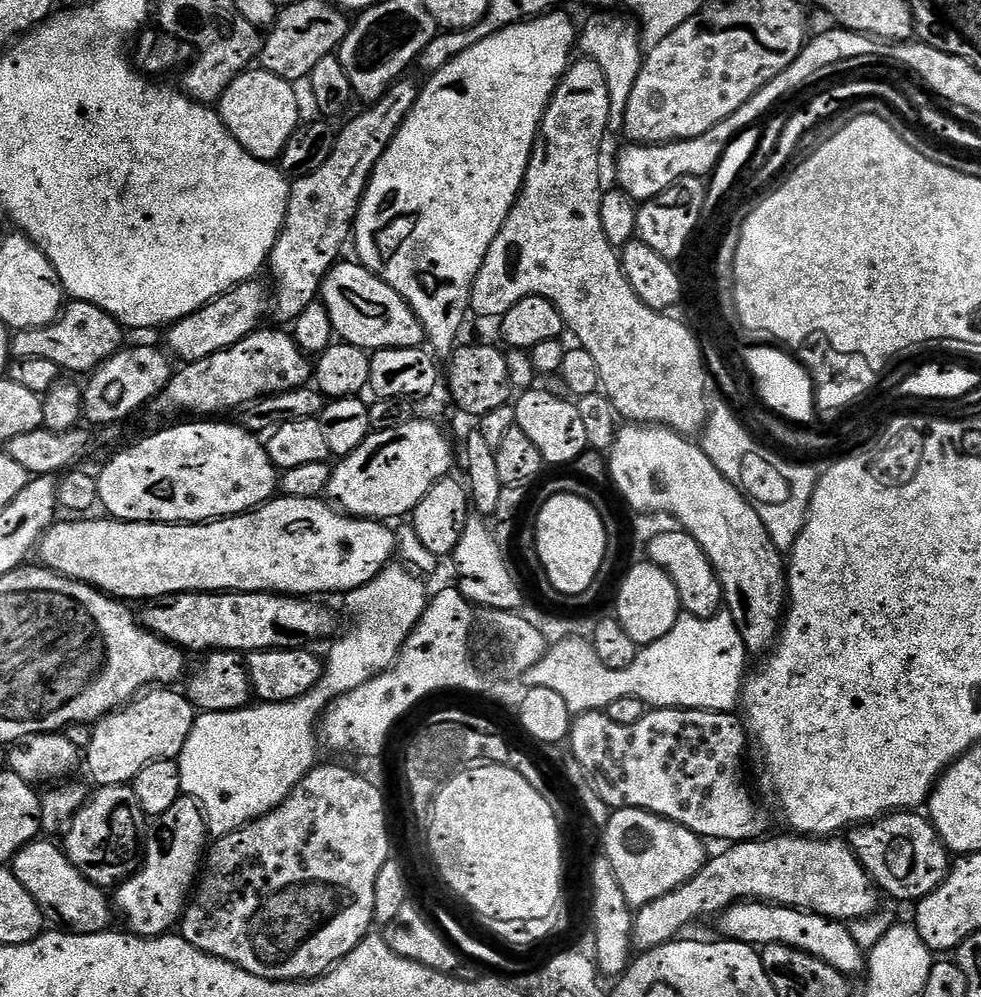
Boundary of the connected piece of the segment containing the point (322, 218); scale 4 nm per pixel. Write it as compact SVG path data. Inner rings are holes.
M408 79L397 80L379 100L369 103L365 112L358 113L344 129L337 131L334 150L324 165L291 181L284 228L267 262L276 283L274 312L276 308L285 322L296 320L306 306L317 303L328 271L341 259L340 251L353 235L360 200L368 189L372 171L420 96L418 84Z

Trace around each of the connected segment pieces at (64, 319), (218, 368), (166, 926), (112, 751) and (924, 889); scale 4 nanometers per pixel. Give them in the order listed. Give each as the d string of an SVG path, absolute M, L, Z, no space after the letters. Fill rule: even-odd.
M72 300L65 303L59 318L50 326L13 331L10 336L10 356L12 360L46 358L46 362L54 362L54 366L65 373L91 374L125 347L124 335L125 329L113 316L106 314L106 310L90 302Z
M267 326L251 332L234 346L210 358L184 364L181 369L181 372L180 369L173 371L171 382L154 401L154 409L160 416L193 412L196 418L212 418L215 412L228 412L231 408L240 410L275 392L289 392L305 387L314 376L309 353L296 345L296 339L287 331L275 332Z
M181 794L166 814L155 817L154 824L156 829L153 832L151 829L146 836L143 864L114 892L115 907L119 915L120 912L124 915L128 923L127 931L145 938L171 933L179 925L190 893L197 883L202 857L210 840L208 825L204 823L204 811L191 796Z
M168 686L153 687L151 690L145 691L139 698L123 705L119 710L109 712L103 720L95 721L90 746L86 750L88 772L92 775L91 783L93 785L131 785L138 770L146 770L146 766L150 766L150 762L176 760L179 757L182 746L186 746L186 738L190 738L190 730L194 726L198 713L183 691L172 691L176 690Z
M919 811L889 812L887 816L873 820L871 824L851 829L847 833L846 839L851 844L858 862L867 870L868 877L876 883L876 887L885 897L893 896L896 900L918 902L922 898L926 898L926 894L933 892L948 877L950 853L940 841L940 835L936 833L936 828L932 825L931 820Z

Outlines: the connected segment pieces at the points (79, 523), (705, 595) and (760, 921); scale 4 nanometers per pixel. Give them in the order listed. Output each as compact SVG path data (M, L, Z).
M283 494L277 495L275 498L268 501L267 504L261 504L258 510L244 512L240 516L226 516L222 520L210 520L202 524L129 524L127 520L113 520L111 518L103 518L104 520L88 520L92 518L68 518L65 524L61 522L53 523L52 527L45 532L44 537L40 539L38 545L38 556L40 552L39 563L43 567L48 568L52 572L57 572L59 576L68 576L71 580L81 580L84 584L91 584L92 587L100 589L101 592L107 592L109 596L121 602L133 602L132 600L140 600L139 602L147 602L149 600L157 600L159 596L173 596L175 592L270 592L273 594L283 594L286 596L298 596L301 598L320 598L323 592L341 592L347 594L353 592L355 588L361 588L366 582L370 582L377 576L381 570L389 567L392 555L396 552L396 536L391 532L387 523L379 520L360 520L356 516L347 515L337 510L327 499L314 497L290 497Z
M665 530L658 534L646 547L647 559L658 566L674 582L674 590L678 590L680 607L687 615L698 618L717 616L725 607L724 591L720 585L718 574L702 546L691 534L683 530Z
M745 900L738 904L731 904L729 908L719 917L718 923L724 927L723 935L730 940L736 940L740 944L763 946L766 944L781 944L790 946L794 950L802 950L806 954L834 966L834 970L844 973L849 978L859 977L866 968L865 949L854 942L854 934L851 927L843 920L827 920L813 912L804 912L801 908L791 908L781 904L766 904L762 900Z

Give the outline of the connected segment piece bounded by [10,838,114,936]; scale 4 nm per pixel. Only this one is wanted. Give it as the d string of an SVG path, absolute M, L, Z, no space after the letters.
M48 838L33 840L12 859L10 867L14 878L18 878L18 882L26 886L30 898L38 902L49 925L59 926L63 931L72 932L75 936L109 931L113 927L112 912L114 916L114 904L109 893L87 880L77 870L59 843L51 844L44 839Z

